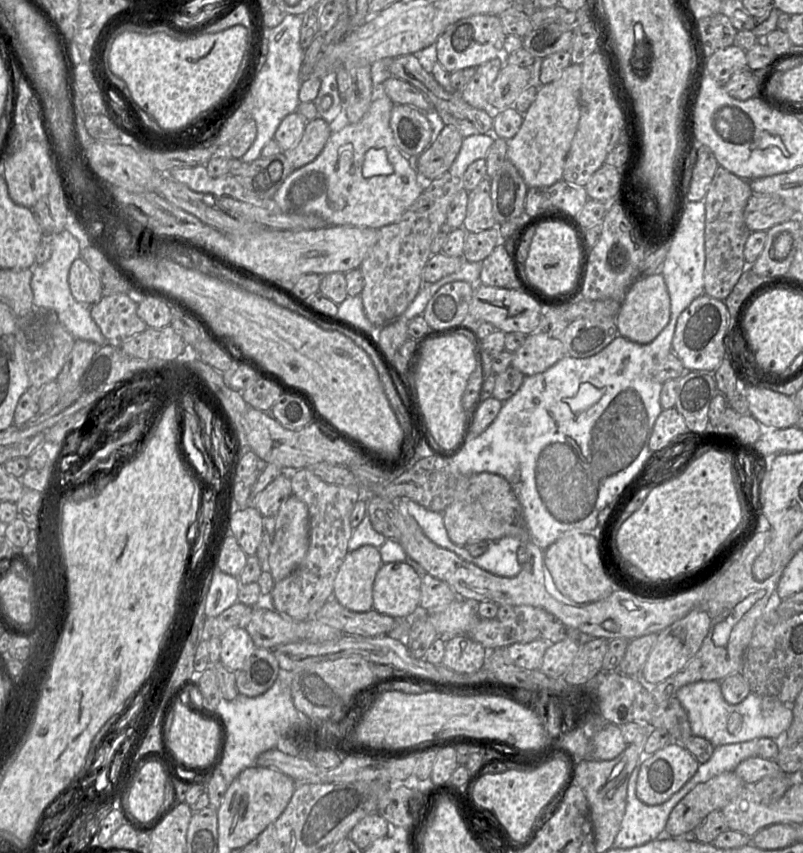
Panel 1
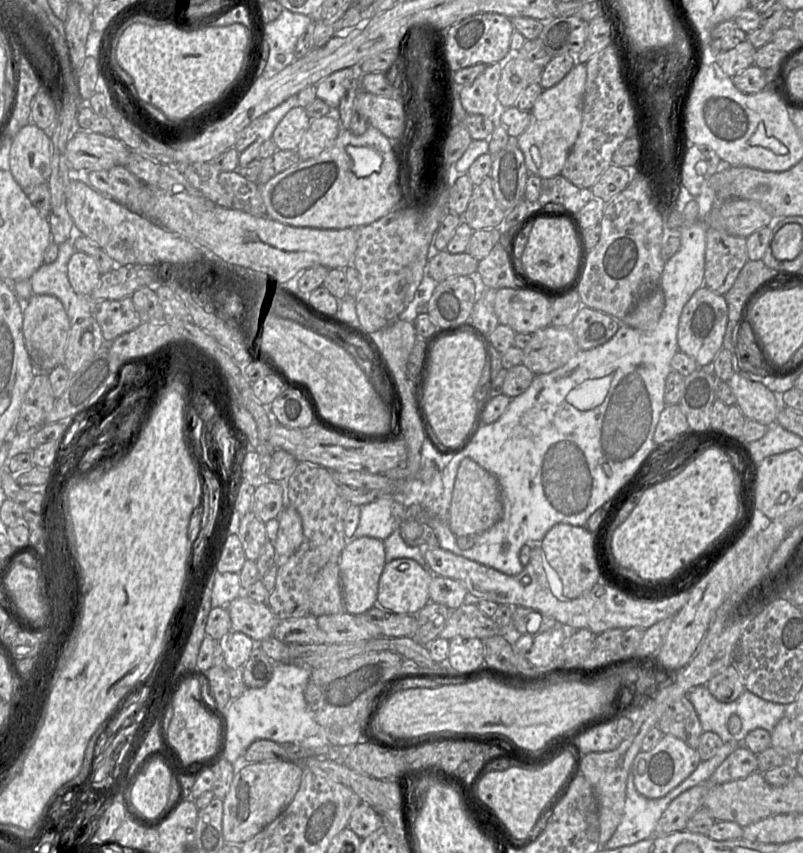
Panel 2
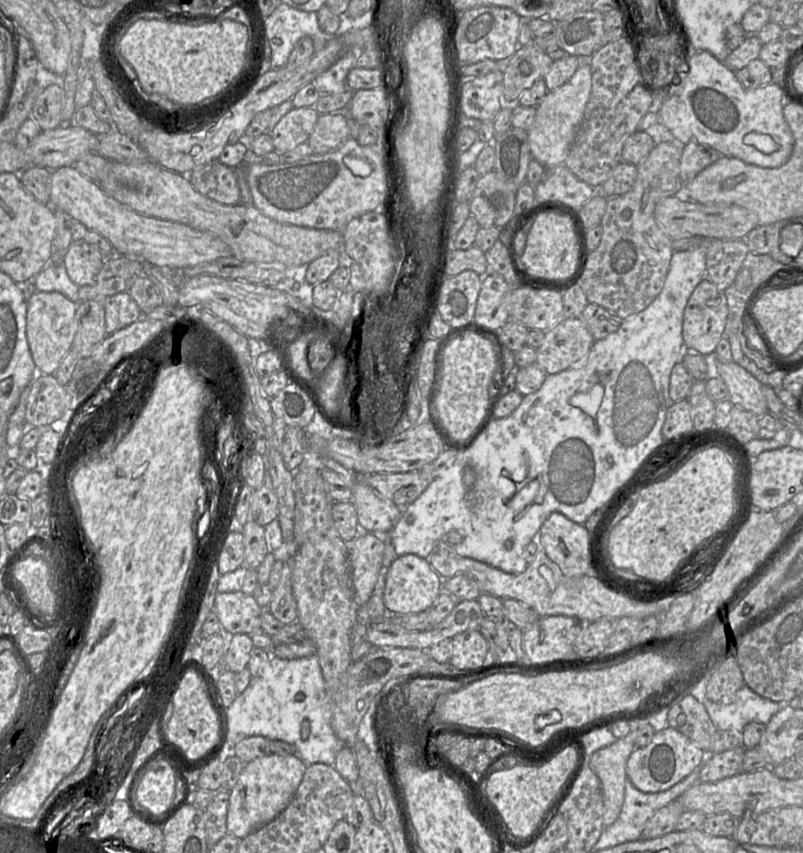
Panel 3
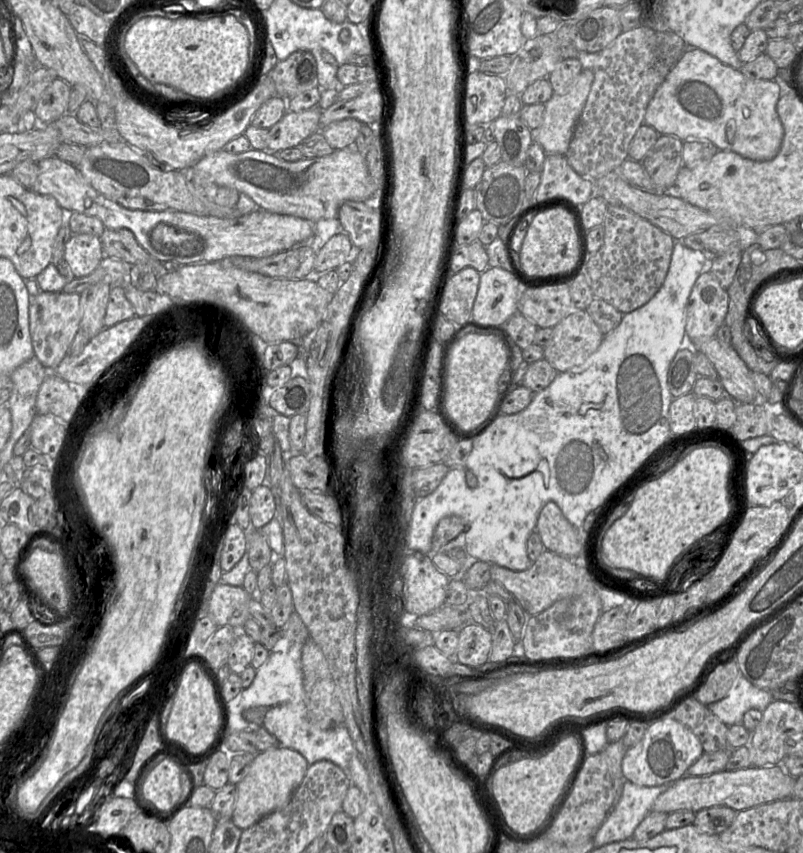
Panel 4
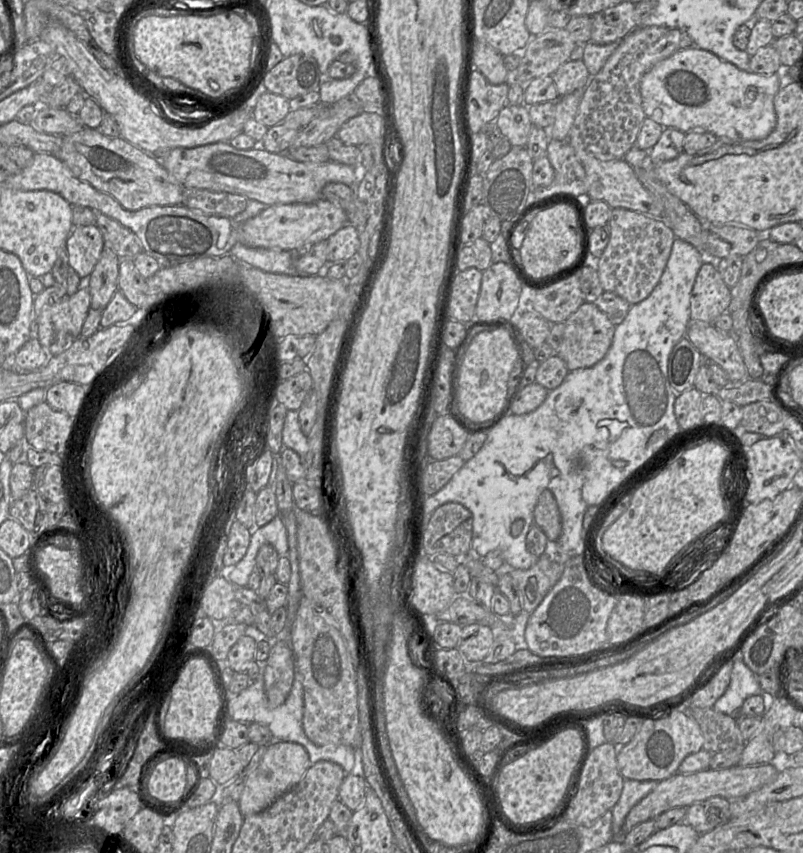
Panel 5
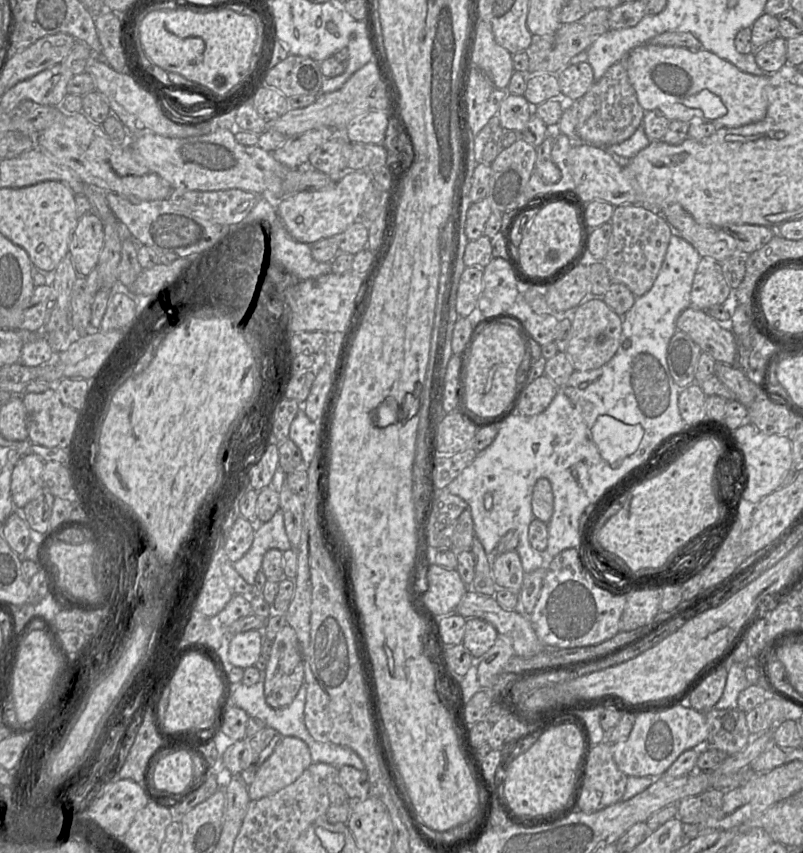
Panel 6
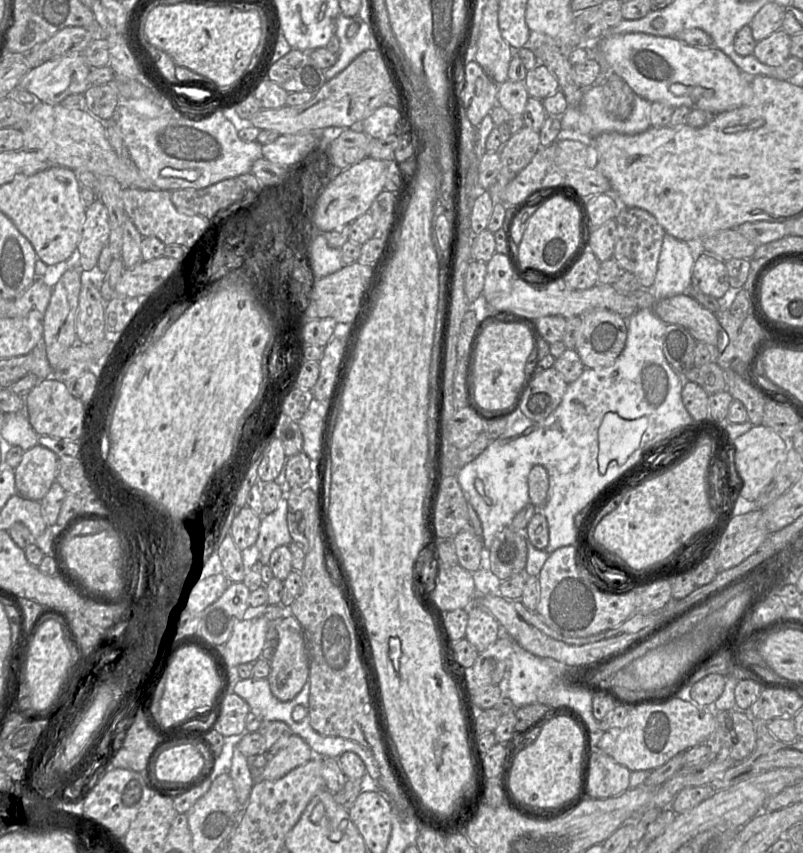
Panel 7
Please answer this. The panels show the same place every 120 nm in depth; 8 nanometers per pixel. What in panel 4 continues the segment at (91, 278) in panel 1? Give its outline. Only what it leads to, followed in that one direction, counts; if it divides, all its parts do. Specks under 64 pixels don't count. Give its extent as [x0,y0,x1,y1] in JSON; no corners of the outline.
[64,234,104,278]

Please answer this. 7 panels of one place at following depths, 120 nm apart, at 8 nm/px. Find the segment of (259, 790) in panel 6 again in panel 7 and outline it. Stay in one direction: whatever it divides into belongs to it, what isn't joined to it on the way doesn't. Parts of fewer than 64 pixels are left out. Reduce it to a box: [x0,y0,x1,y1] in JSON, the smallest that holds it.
[261,734,314,780]

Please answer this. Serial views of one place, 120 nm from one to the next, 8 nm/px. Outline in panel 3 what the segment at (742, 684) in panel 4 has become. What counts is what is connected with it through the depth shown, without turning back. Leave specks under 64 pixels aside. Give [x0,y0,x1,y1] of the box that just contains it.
[691,678,784,742]

